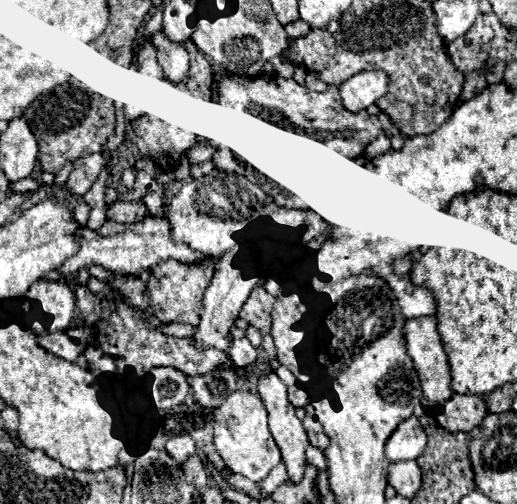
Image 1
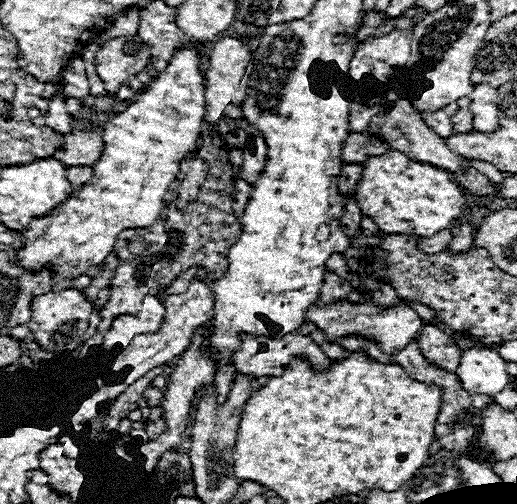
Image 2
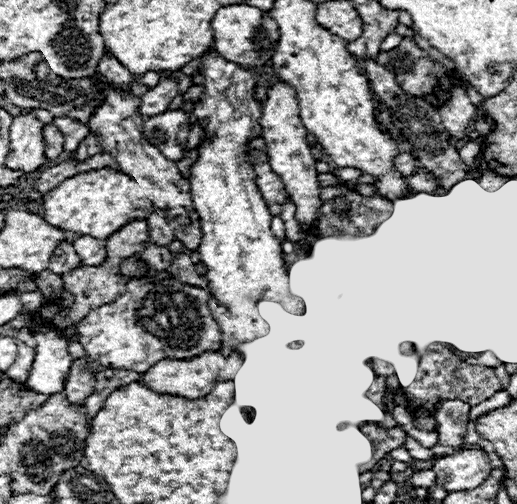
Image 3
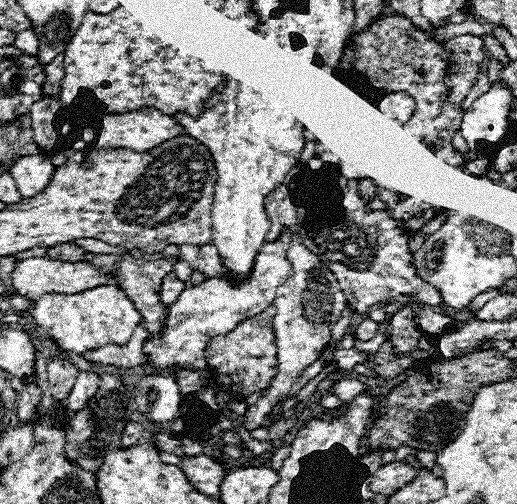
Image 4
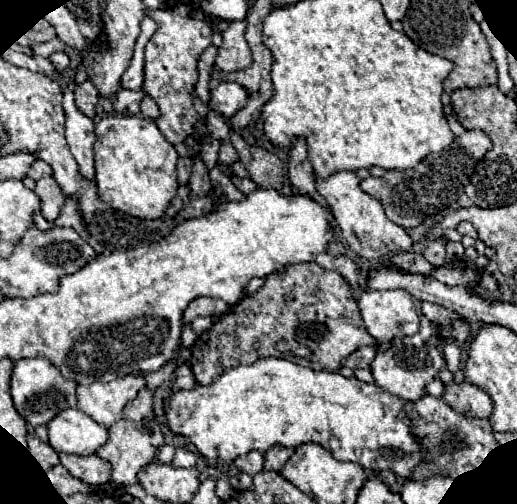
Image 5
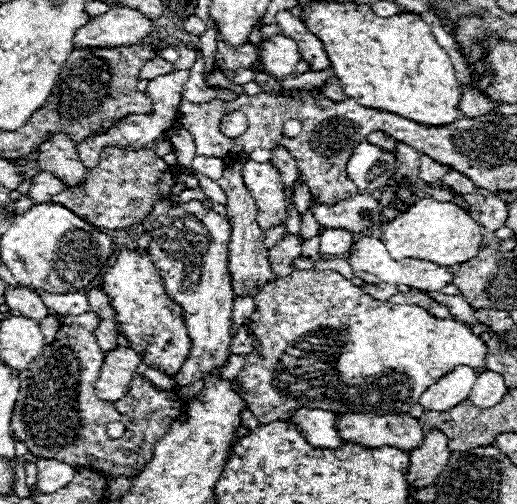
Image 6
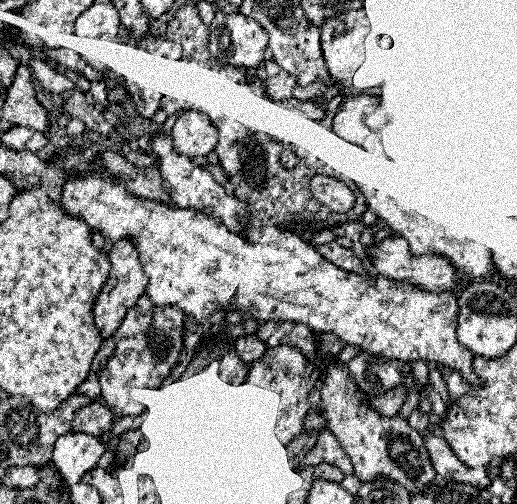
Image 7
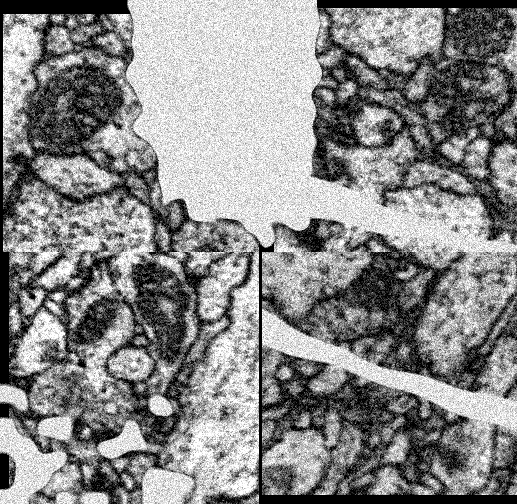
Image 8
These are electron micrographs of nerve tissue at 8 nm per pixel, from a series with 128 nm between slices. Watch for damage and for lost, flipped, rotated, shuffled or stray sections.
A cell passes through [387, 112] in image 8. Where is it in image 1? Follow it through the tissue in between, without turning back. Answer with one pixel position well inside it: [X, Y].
[167, 386]

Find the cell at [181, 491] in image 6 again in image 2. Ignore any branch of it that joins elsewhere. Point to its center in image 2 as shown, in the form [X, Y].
[299, 98]

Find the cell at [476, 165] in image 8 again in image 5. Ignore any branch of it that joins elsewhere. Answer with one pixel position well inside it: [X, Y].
[40, 168]

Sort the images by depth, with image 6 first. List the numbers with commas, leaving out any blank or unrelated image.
6, 1, 4, 8, 3, 7, 2, 5

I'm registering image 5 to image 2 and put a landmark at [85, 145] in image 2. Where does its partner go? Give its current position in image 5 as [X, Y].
[263, 457]

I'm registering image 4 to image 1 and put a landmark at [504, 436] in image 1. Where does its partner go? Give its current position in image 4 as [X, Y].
[16, 71]

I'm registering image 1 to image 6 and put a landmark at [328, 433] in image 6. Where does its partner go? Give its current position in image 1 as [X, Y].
[438, 316]

